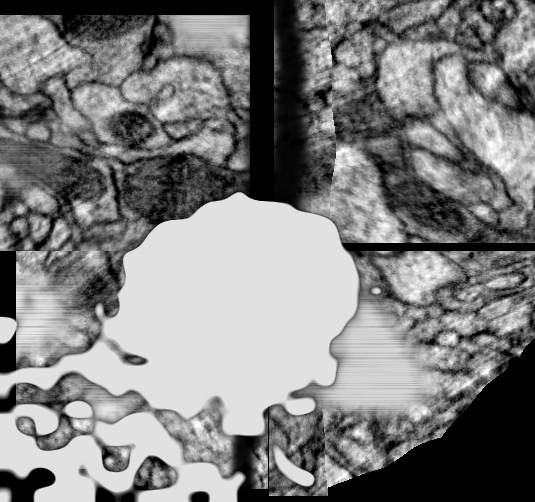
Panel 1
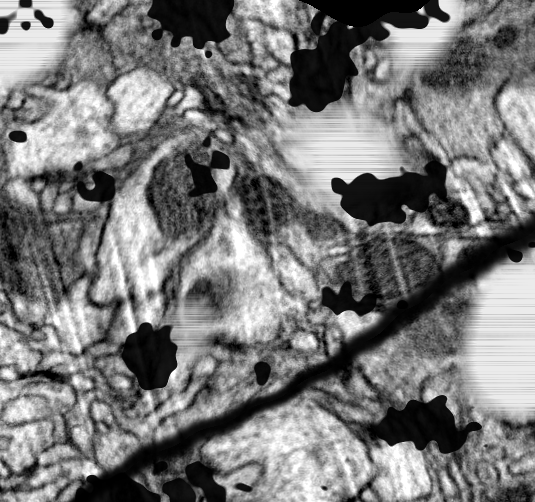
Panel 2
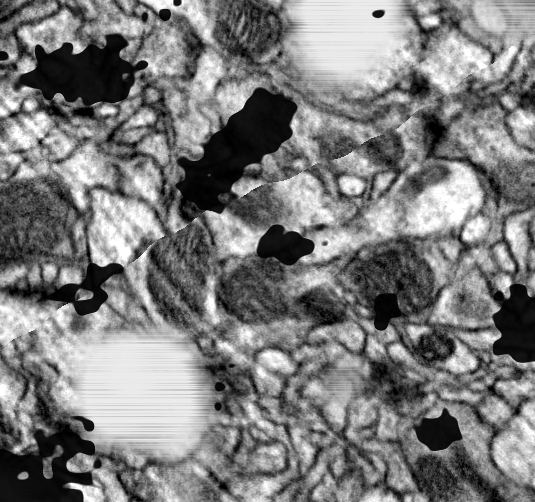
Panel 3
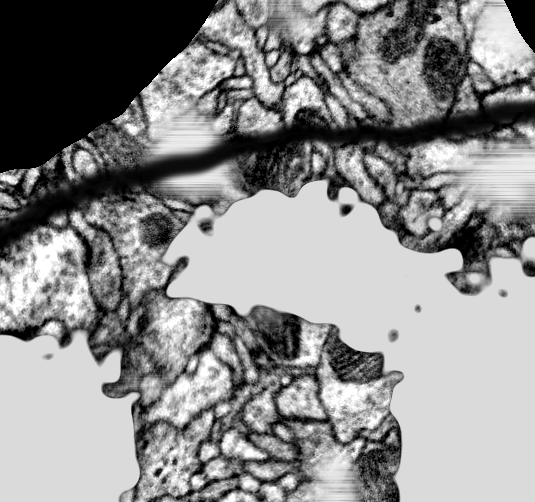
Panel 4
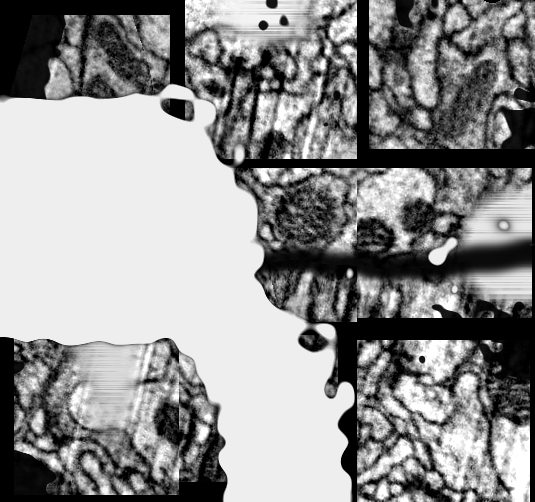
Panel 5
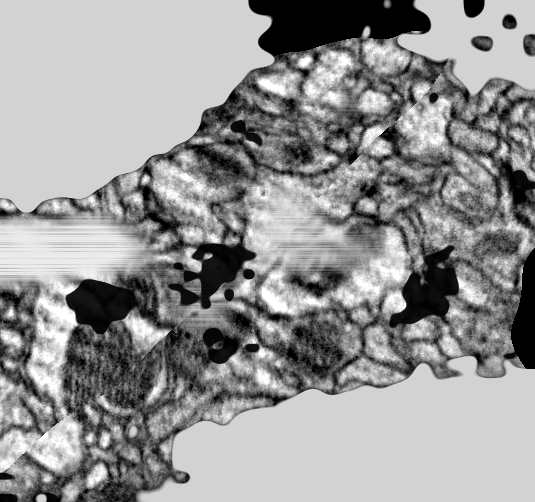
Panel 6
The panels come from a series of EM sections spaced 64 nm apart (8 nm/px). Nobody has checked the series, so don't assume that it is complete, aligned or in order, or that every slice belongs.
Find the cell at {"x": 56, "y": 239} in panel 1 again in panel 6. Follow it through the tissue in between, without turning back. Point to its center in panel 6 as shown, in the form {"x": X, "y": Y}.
{"x": 378, "y": 348}

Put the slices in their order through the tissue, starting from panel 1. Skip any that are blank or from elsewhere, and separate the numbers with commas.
1, 2, 3, 4, 5, 6

